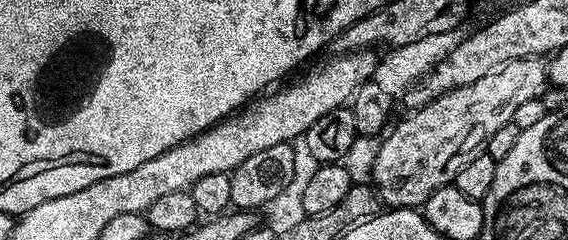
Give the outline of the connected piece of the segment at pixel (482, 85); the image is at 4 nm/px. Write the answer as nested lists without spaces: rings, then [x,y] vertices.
[[[544,58],[510,60],[510,64],[490,72],[490,76],[482,76],[482,80],[474,80],[474,84],[454,88],[425,106],[413,109],[409,118],[402,119],[383,135],[384,143],[376,150],[370,182],[380,195],[381,203],[388,208],[423,207],[424,201],[438,192],[438,188],[455,183],[456,173],[466,168],[474,156],[485,153],[490,136],[494,136],[502,124],[511,122],[514,112],[518,112],[525,100],[539,98],[548,85],[548,68]]]

